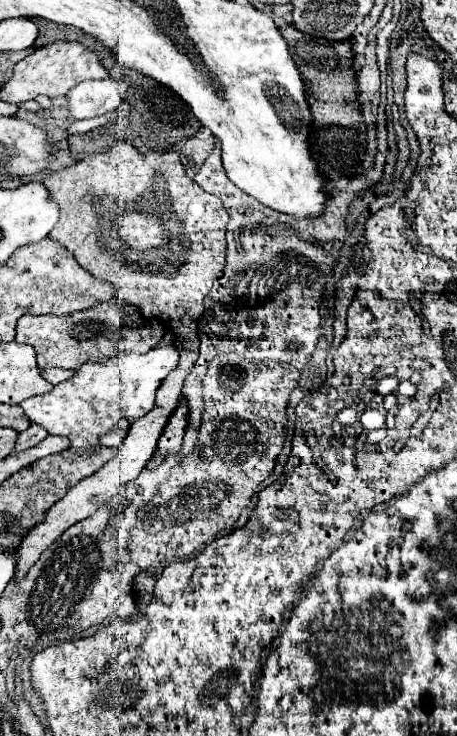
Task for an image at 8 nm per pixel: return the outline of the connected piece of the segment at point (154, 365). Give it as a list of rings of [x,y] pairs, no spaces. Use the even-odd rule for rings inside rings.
[[[174,343],[142,355],[122,353],[96,363],[88,361],[76,369],[74,377],[54,385],[48,395],[24,399],[20,407],[32,423],[42,425],[50,435],[68,437],[72,451],[94,453],[100,447],[100,435],[116,429],[120,419],[140,419],[154,407],[156,389],[176,365],[178,349]]]

